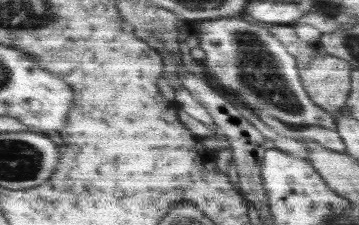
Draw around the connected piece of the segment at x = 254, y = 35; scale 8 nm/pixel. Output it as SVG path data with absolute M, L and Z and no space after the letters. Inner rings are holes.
M239 17L196 20L189 23L191 32L197 33L199 47L206 53L203 62L211 79L222 92L231 93L256 114L265 113L273 119L295 126L319 126L337 129L336 119L317 107L309 97L292 55L267 29L251 25Z

